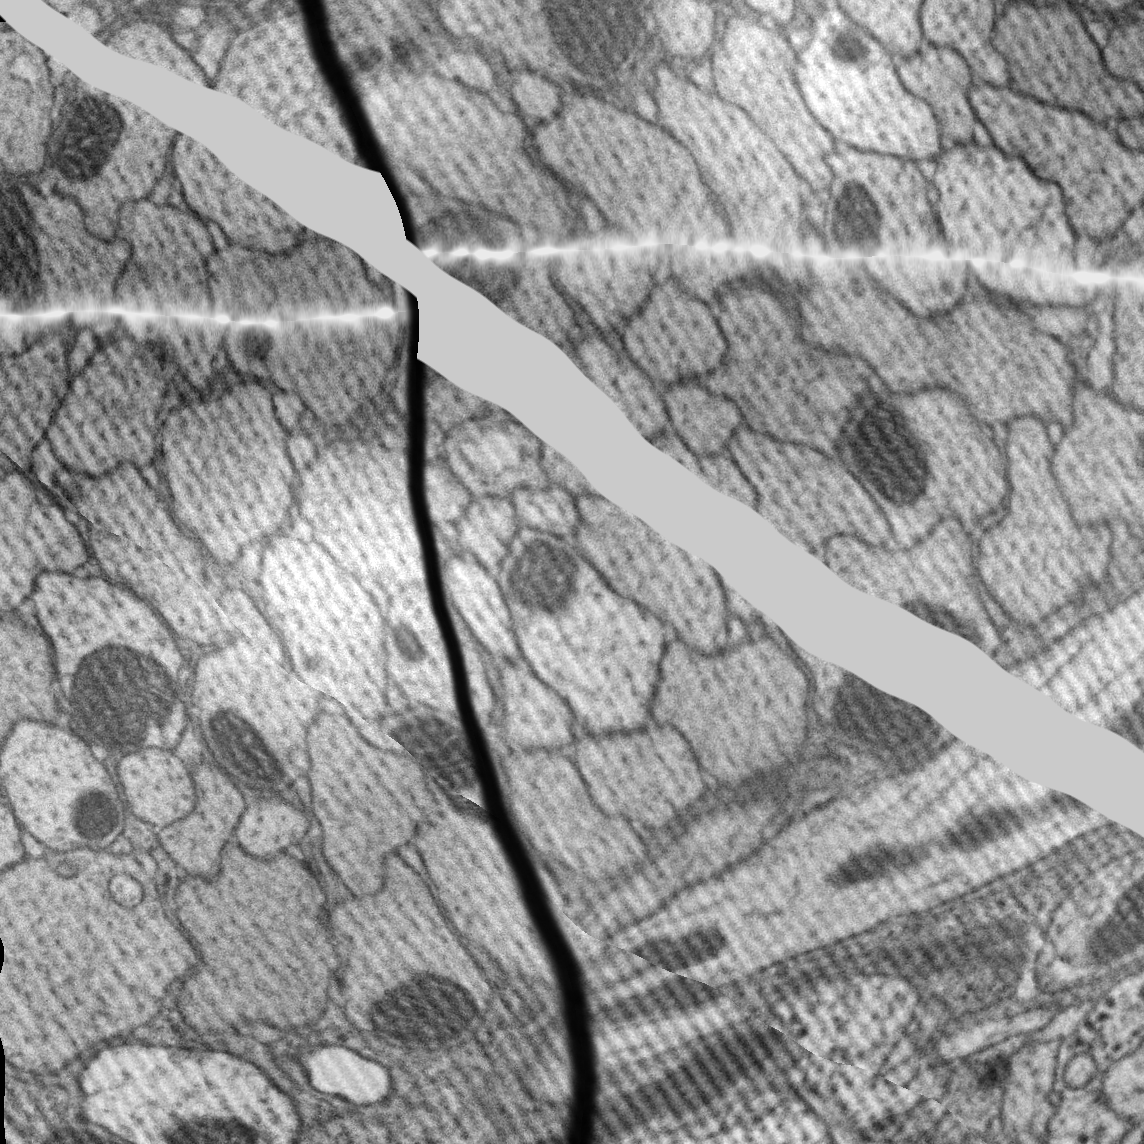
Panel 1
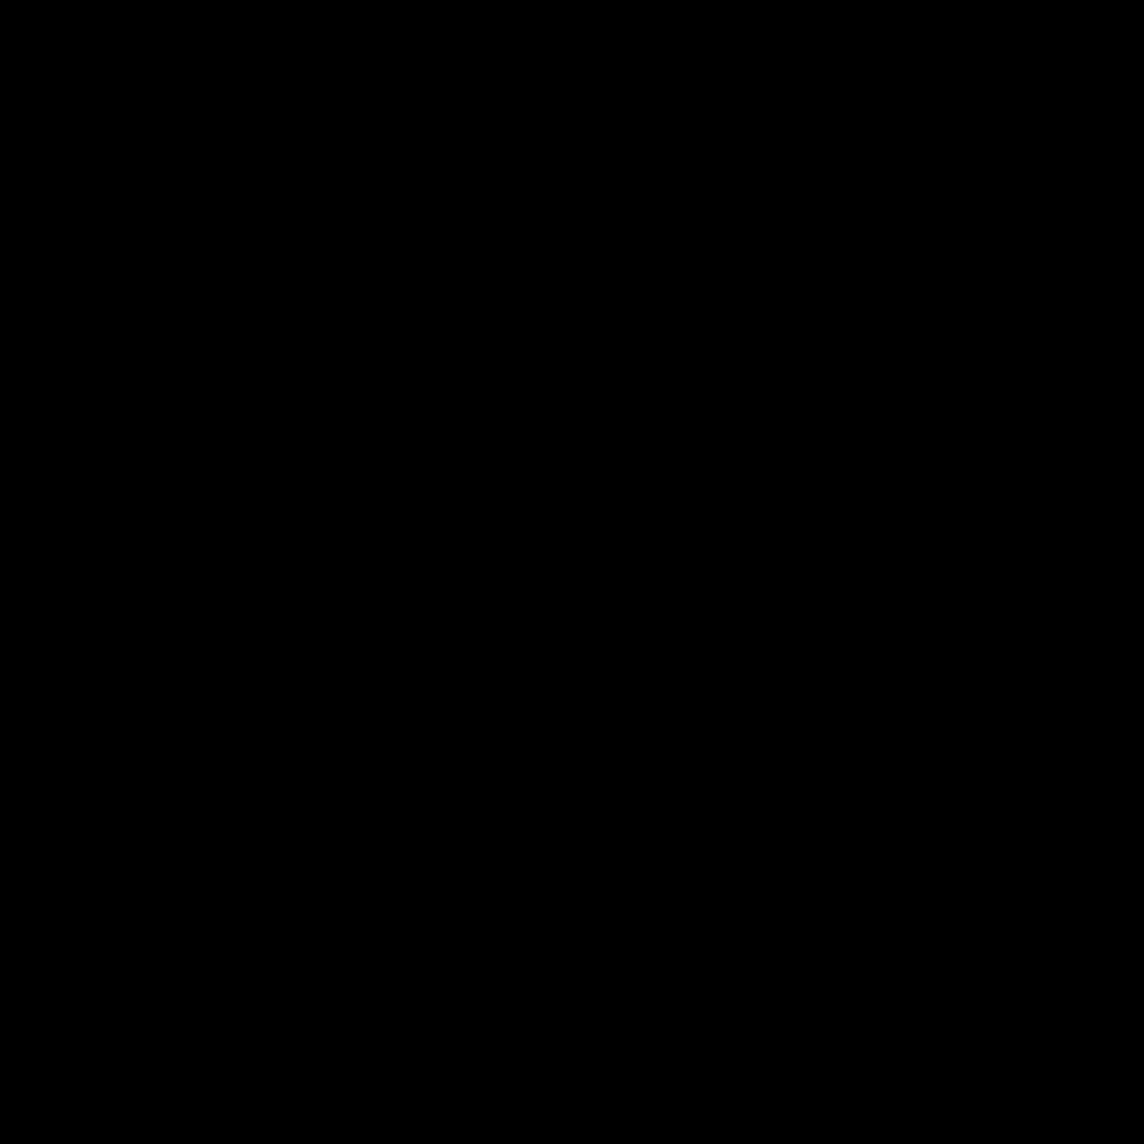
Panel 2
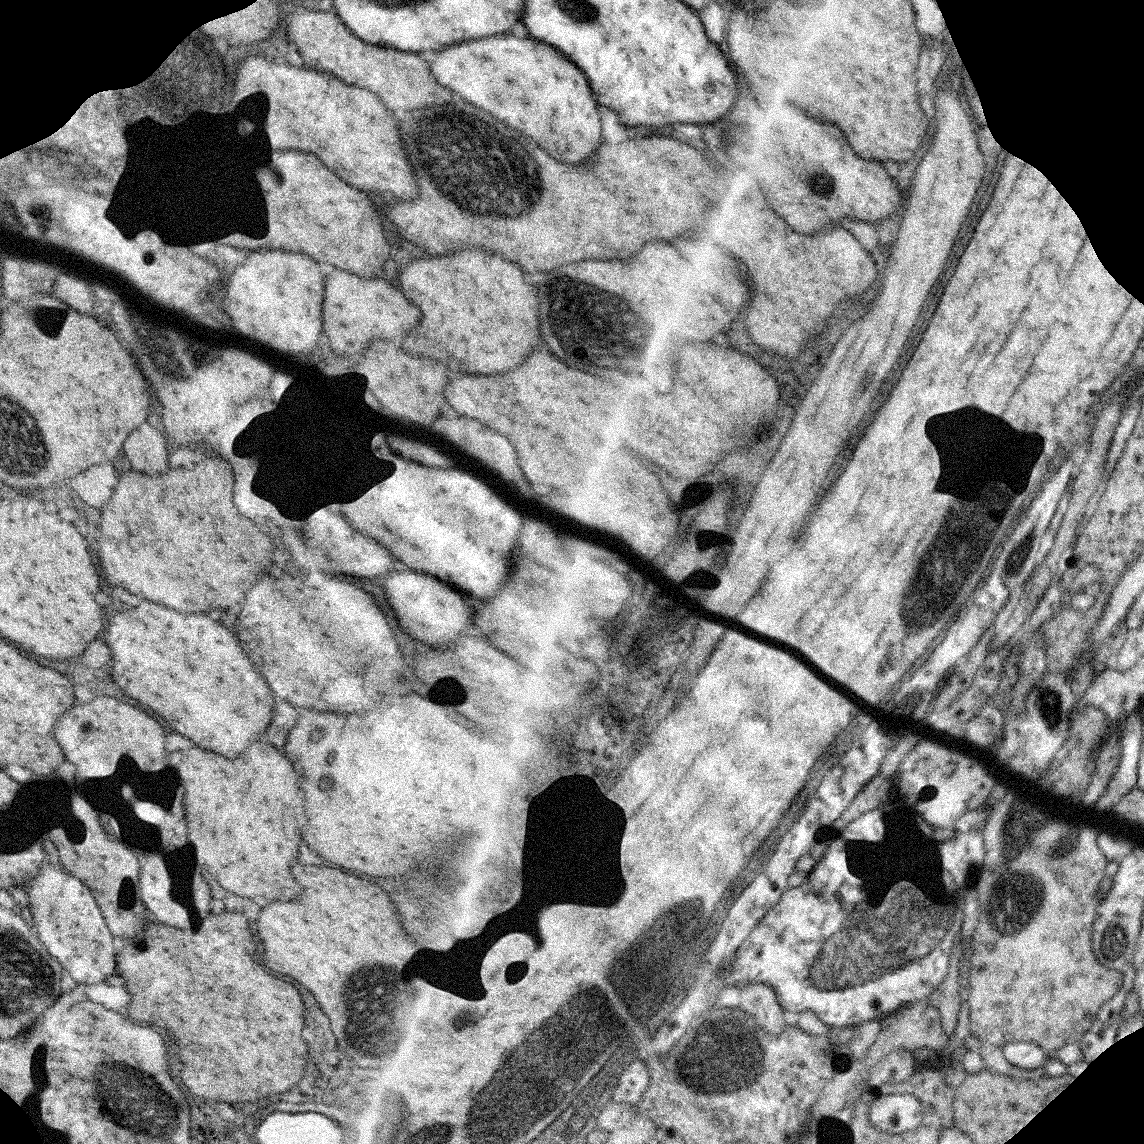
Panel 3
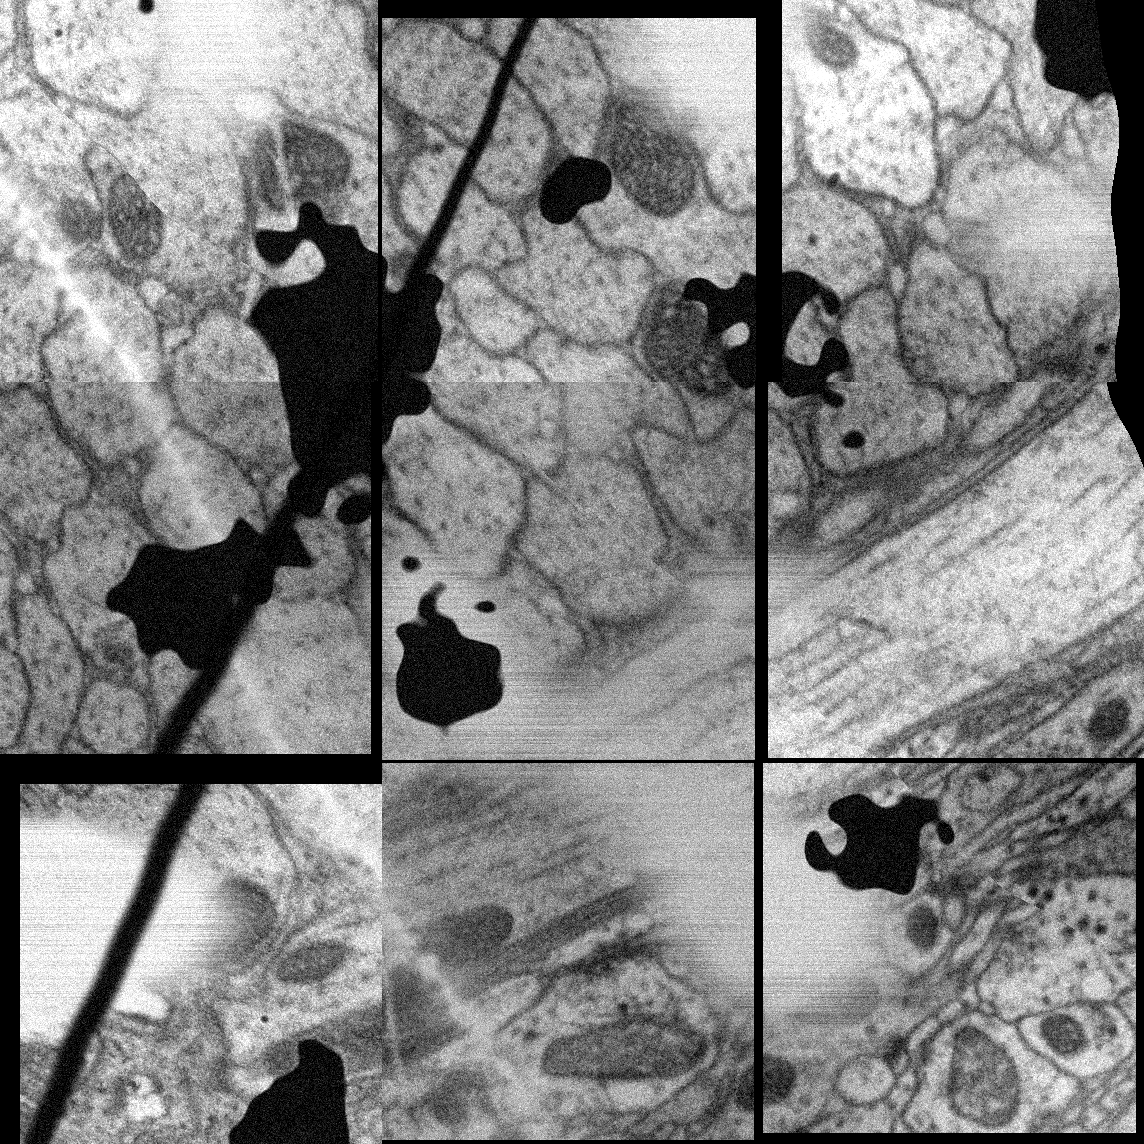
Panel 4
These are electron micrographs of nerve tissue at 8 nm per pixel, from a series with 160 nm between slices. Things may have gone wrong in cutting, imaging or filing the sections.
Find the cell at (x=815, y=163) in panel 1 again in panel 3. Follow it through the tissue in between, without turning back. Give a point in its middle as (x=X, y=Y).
(x=402, y=77)

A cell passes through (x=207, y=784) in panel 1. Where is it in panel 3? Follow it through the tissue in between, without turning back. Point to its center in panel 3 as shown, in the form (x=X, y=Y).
(x=111, y=872)

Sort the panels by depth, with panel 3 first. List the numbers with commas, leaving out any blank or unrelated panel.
3, 4, 1

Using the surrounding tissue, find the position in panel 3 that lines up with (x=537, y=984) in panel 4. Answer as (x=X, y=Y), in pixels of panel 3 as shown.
(x=762, y=929)

